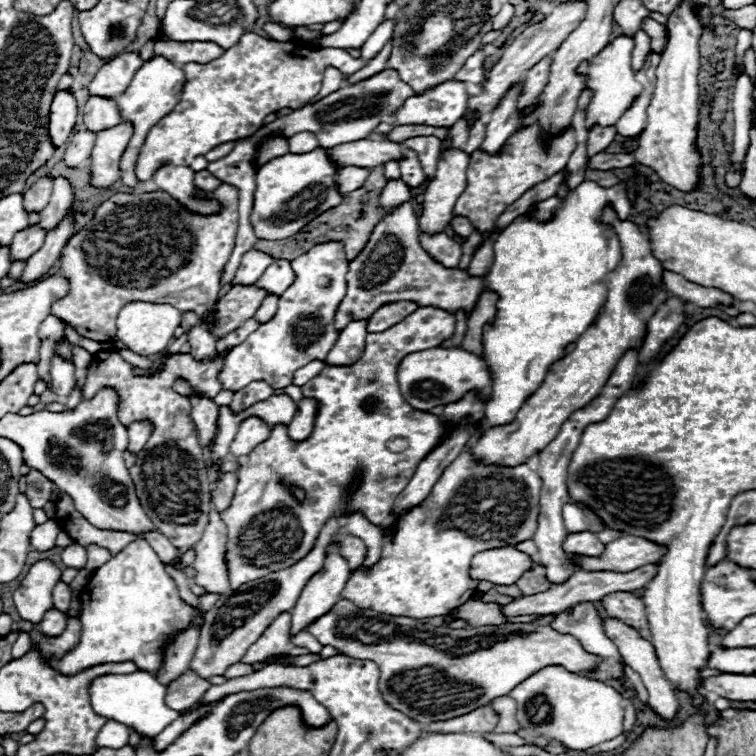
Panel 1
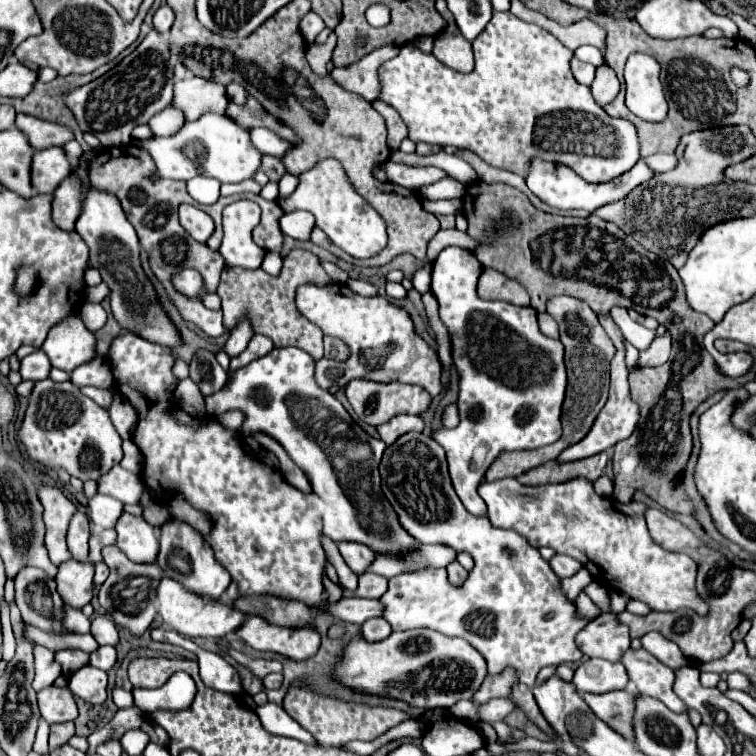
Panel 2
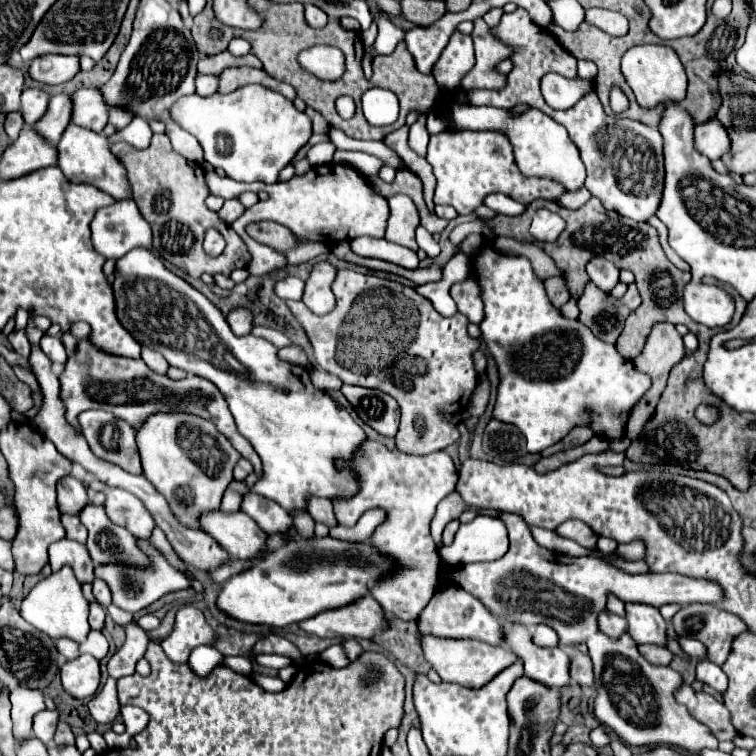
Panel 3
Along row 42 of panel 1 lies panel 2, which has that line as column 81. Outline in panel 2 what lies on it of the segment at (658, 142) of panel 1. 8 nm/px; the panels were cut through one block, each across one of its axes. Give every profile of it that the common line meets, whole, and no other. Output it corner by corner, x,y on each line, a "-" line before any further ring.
90,664
76,670
68,680
68,688
72,690
72,694
90,704
102,704
106,700
106,684
106,672
100,668
92,668

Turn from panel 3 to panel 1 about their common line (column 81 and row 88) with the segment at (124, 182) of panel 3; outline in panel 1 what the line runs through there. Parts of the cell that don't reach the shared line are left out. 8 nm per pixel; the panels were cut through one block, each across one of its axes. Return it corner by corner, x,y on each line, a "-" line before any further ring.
152,56
148,62
142,64
142,68
134,74
134,80
130,82
130,86
126,88
126,92
122,96
118,96
118,106
122,112
124,120
132,120
134,122
134,134
130,138
130,144
126,146
122,160
120,160
120,172
122,172
122,182
130,188
138,186
138,178
134,174
136,170
136,160
138,160
138,152
140,146
148,134
148,130
168,112
172,112
172,108
178,104
180,94
184,88
184,72
182,68
174,66
174,62
166,60
164,56

